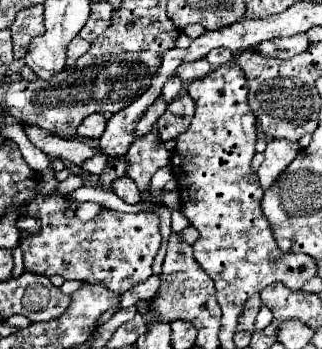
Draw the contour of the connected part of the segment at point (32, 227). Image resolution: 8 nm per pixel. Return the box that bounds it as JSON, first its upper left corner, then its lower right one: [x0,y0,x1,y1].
[18,217,41,234]

